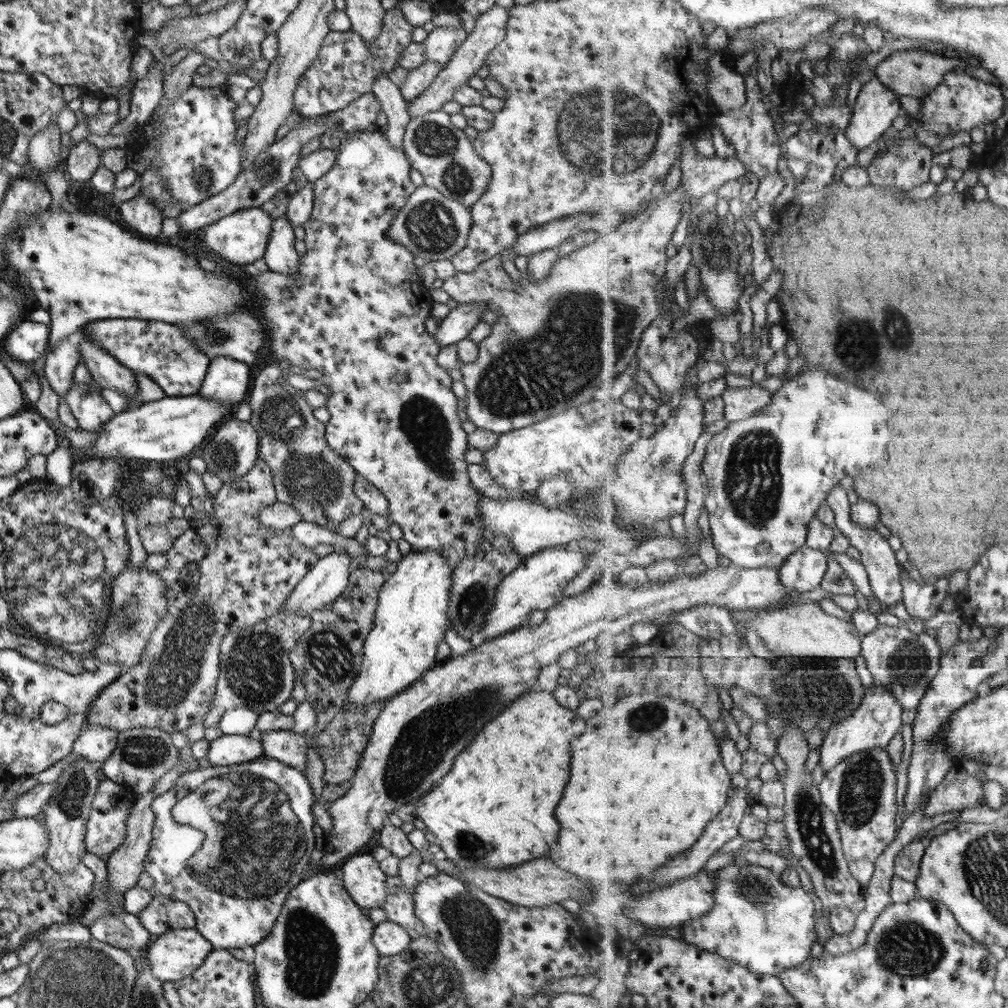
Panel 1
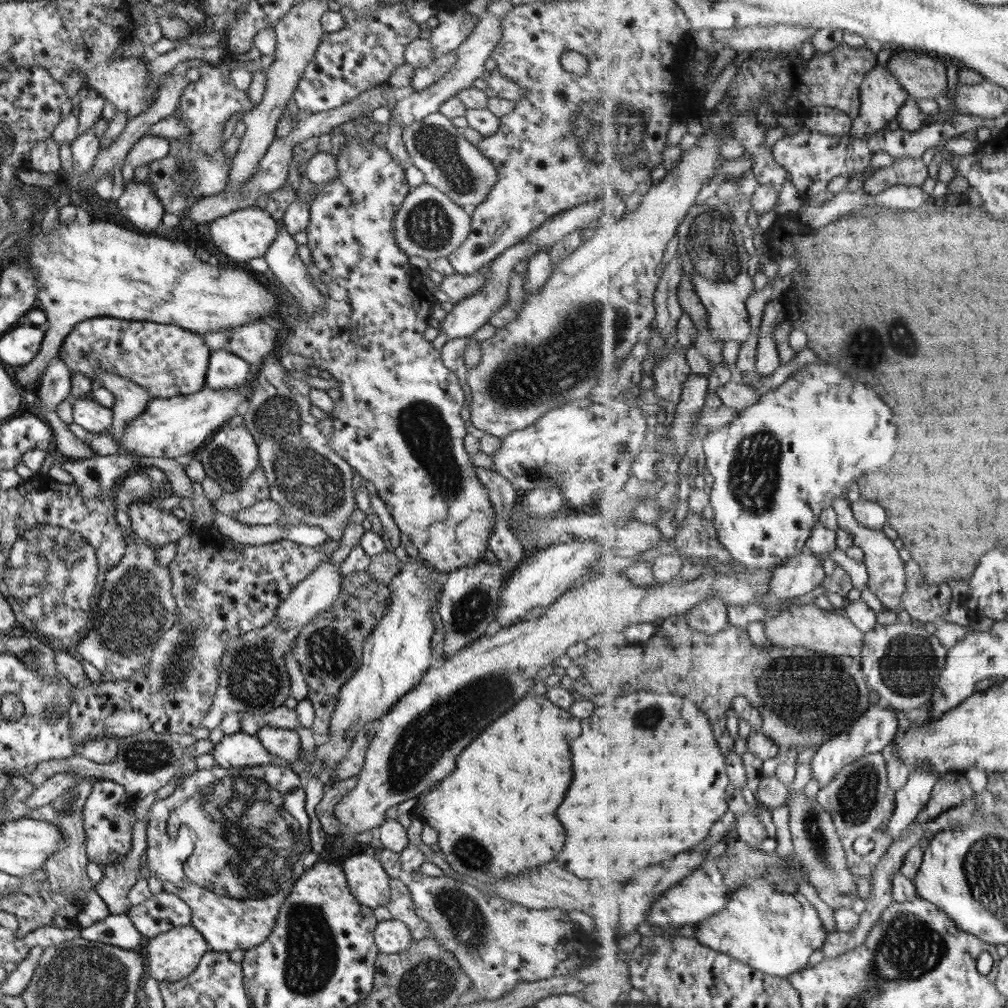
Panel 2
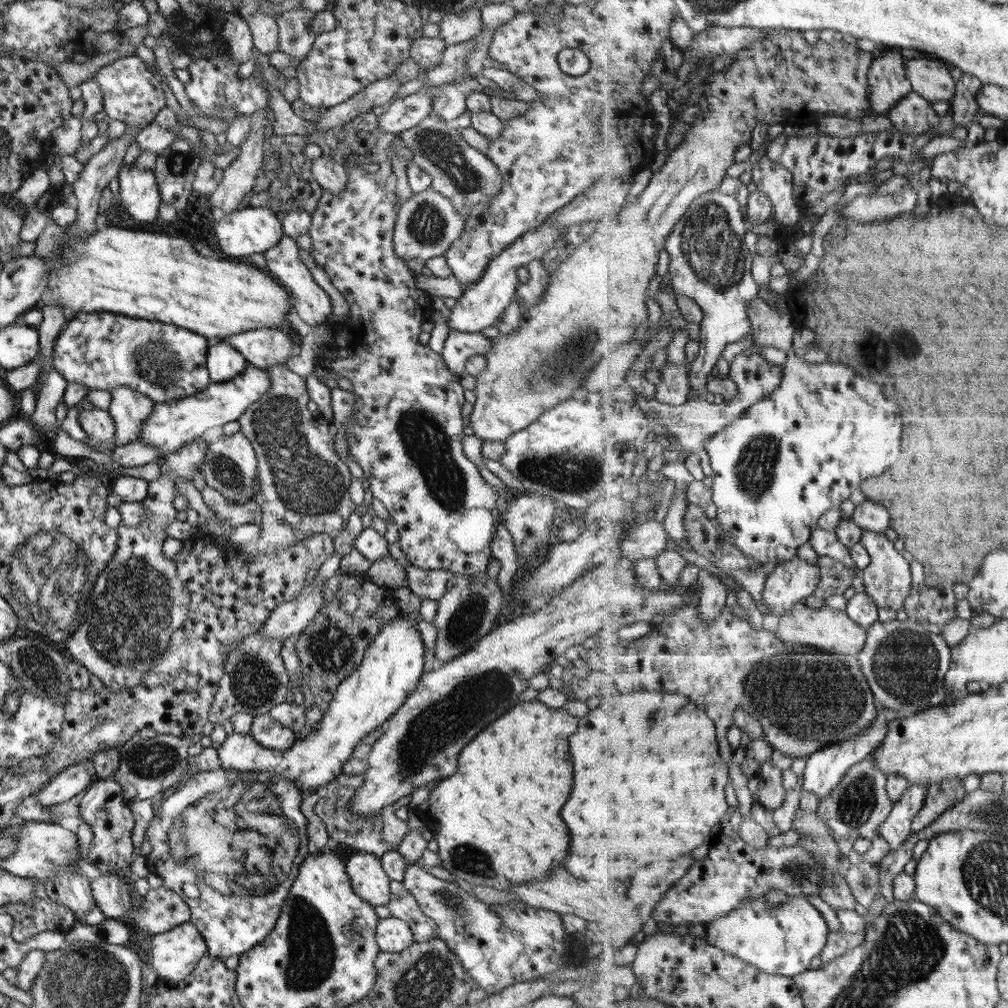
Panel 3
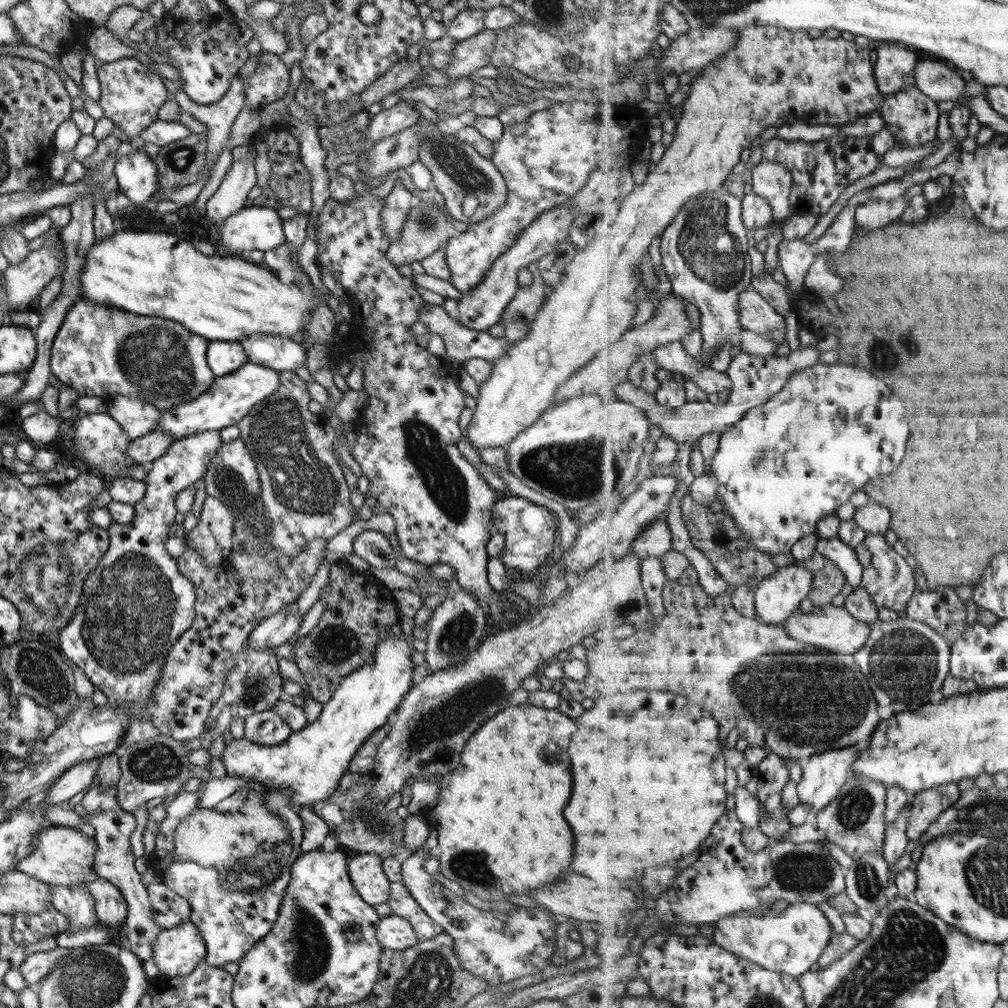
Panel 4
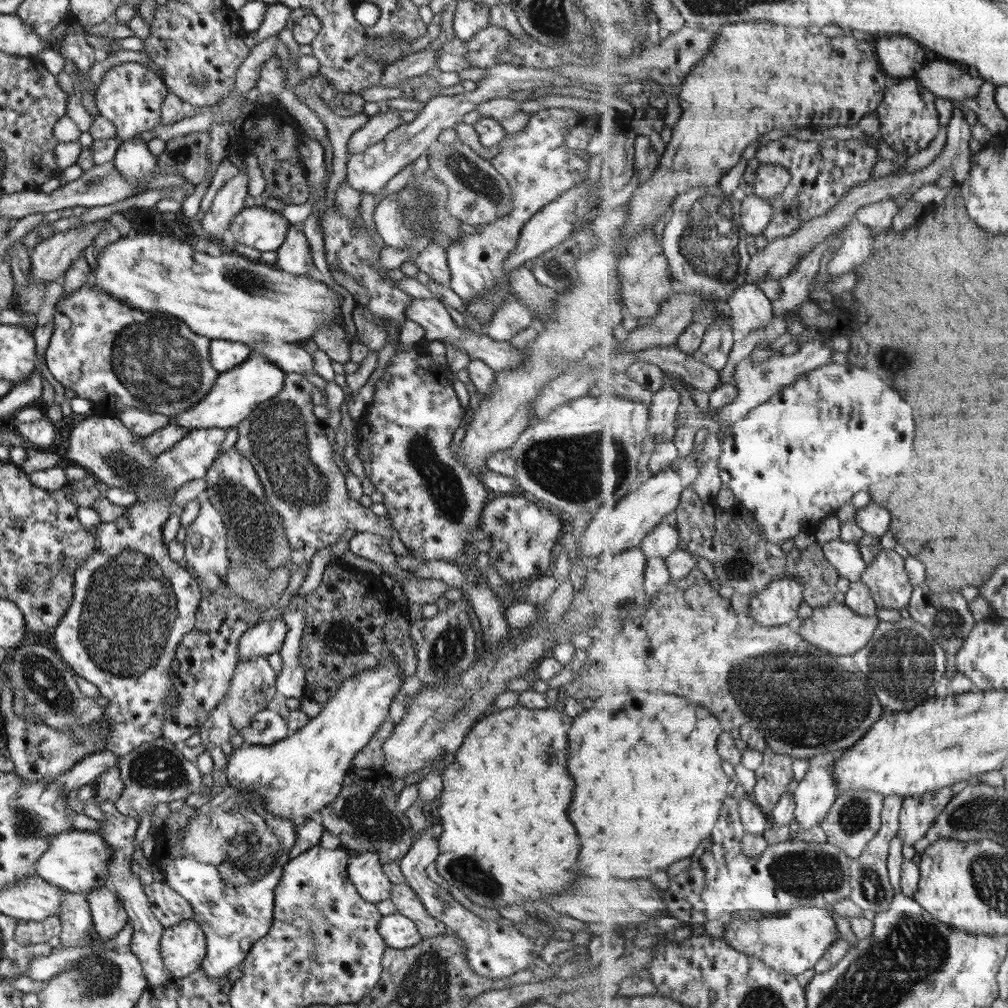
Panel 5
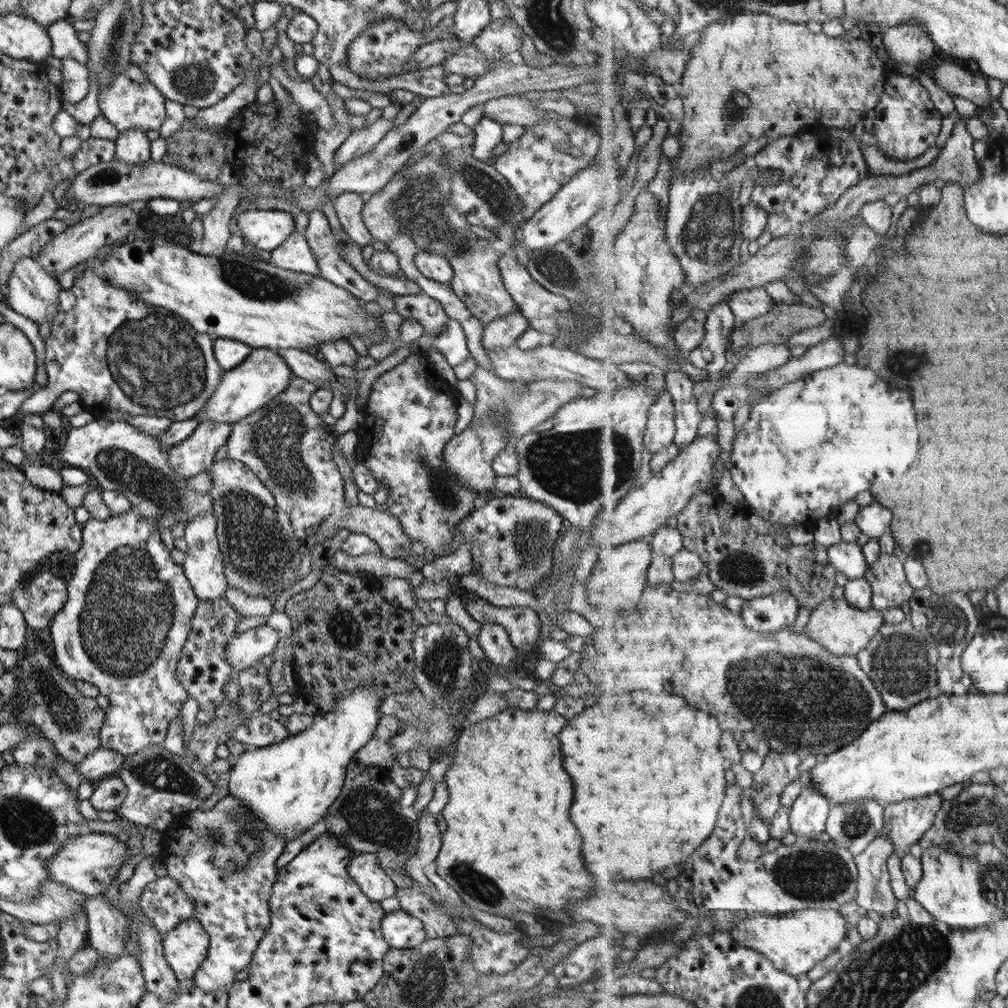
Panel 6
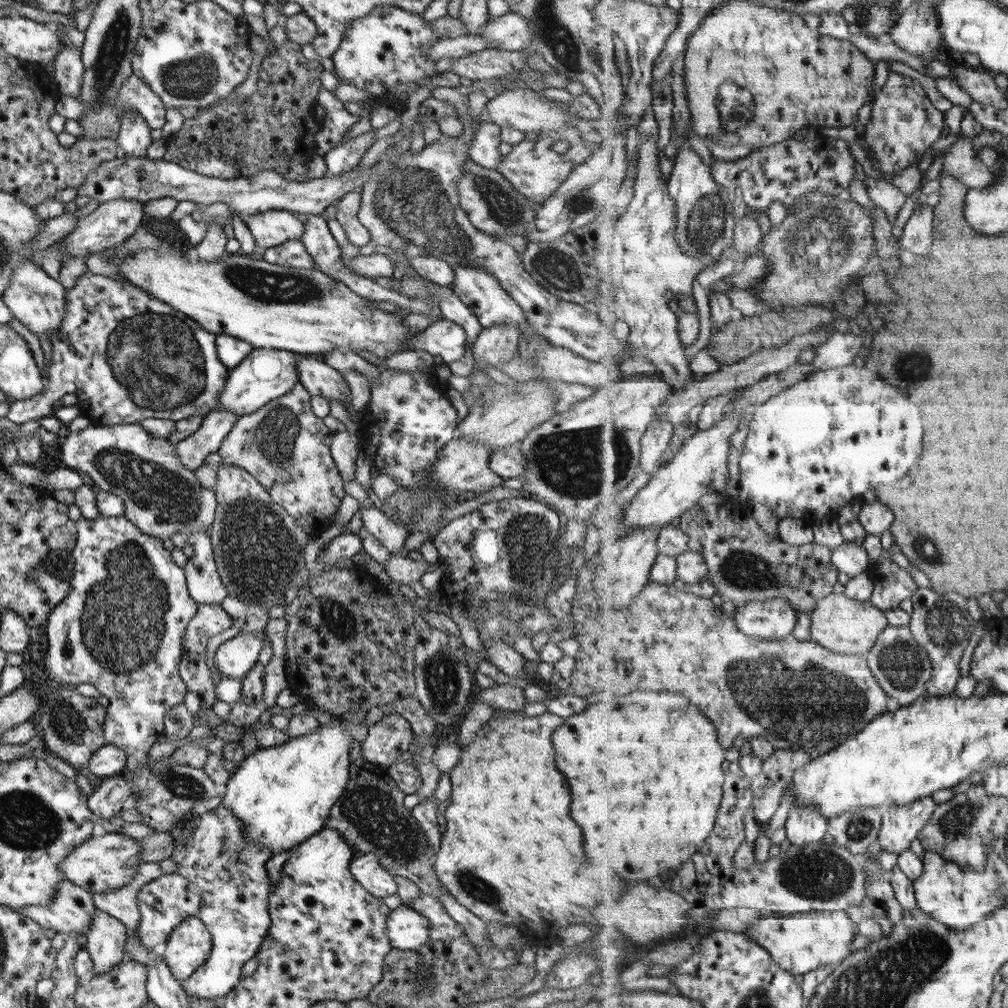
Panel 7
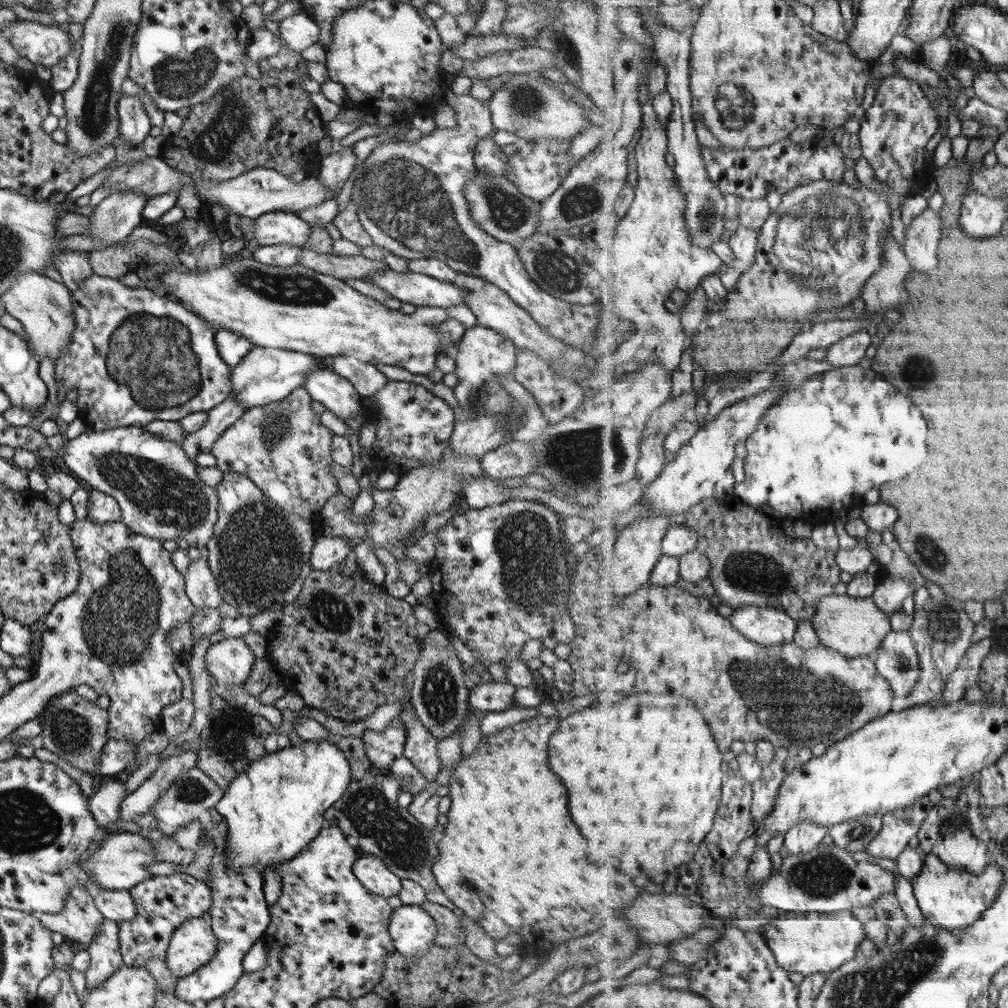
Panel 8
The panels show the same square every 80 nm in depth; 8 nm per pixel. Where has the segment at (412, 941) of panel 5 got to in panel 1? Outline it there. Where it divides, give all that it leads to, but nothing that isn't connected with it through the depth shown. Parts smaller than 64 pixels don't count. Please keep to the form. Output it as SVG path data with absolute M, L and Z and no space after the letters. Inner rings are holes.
M389 921L374 926L371 934L371 944L375 946L378 956L399 954L407 947L410 940L403 927Z

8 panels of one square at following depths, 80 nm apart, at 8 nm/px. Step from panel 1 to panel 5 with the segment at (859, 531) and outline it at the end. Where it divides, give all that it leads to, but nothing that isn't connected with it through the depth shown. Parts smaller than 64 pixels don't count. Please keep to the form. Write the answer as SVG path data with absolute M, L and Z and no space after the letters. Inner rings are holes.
M866 532L856 543L859 546L877 545L880 548L877 559L866 568L860 580L869 585L878 608L899 611L909 606L914 584L907 573L905 560L893 550L882 549L879 538Z

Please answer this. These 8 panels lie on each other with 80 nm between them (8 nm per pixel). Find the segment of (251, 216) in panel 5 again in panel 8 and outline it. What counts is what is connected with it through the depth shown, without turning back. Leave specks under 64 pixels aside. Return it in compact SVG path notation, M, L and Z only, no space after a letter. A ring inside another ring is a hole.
M273 211L254 219L253 236L256 245L260 247L287 245L302 248L309 237L310 229L296 213Z

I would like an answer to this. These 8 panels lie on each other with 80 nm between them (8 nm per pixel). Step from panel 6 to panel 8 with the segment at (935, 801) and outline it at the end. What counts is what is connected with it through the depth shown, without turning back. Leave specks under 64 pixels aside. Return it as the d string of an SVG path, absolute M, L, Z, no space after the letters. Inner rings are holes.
M924 796L910 807L888 812L883 816L882 830L865 851L875 858L890 858L895 861L909 846L909 840L918 836L919 829L933 805L934 803Z

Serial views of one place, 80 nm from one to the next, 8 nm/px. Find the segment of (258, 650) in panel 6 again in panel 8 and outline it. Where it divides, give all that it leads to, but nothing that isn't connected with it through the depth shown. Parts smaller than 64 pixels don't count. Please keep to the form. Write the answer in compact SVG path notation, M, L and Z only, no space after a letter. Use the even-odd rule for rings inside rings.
M229 637L206 648L203 665L221 691L232 684L243 683L249 676L254 658L241 637Z

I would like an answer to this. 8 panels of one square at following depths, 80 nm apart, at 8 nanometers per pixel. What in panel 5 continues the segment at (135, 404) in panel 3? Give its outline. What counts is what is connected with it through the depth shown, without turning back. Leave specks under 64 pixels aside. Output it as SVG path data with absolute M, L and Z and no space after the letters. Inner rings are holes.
M124 406L118 408L118 413L115 414L123 426L135 434L139 438L147 438L157 429L164 428L168 425L169 418L155 412L143 412L132 406Z

